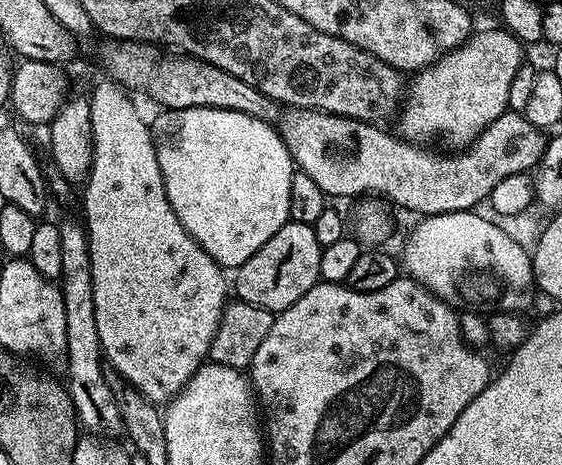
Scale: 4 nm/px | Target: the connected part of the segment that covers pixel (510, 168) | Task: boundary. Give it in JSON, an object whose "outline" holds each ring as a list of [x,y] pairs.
{"outline":[[[312,108],[291,110],[286,116],[281,122],[283,144],[289,150],[296,169],[309,174],[309,178],[313,178],[313,182],[321,186],[321,190],[328,198],[376,192],[379,196],[388,196],[399,208],[419,212],[420,217],[478,209],[480,207],[478,204],[482,200],[484,203],[490,197],[494,186],[501,180],[517,173],[532,171],[538,165],[546,148],[542,131],[531,125],[522,113],[510,110],[499,115],[484,132],[464,147],[467,148],[464,152],[459,152],[456,156],[442,156],[431,148],[422,148],[419,145],[422,143],[400,138],[398,135],[390,136],[389,133],[382,132],[379,129],[382,127],[375,122],[354,120],[328,112],[315,112]]]}

